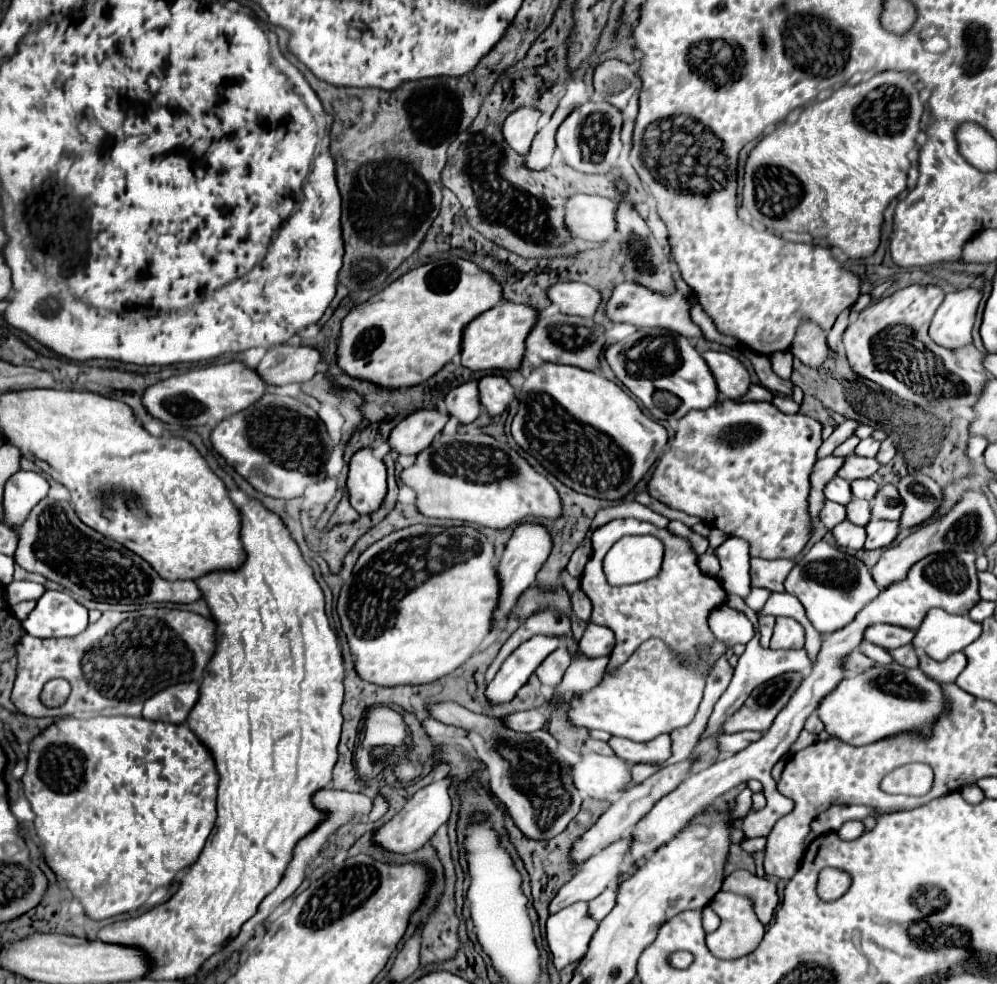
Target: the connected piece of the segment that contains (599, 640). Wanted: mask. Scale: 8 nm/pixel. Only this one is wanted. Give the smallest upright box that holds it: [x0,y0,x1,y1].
[579,624,615,658]

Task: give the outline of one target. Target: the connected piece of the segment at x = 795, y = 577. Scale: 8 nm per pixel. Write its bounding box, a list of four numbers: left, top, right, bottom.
[785,540,881,636]

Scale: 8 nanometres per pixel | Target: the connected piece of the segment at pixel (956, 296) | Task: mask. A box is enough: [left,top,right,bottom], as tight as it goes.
[929,288,981,350]

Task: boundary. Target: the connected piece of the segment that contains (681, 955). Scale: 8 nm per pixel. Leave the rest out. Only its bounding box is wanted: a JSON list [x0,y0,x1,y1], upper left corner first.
[671,952,693,968]

